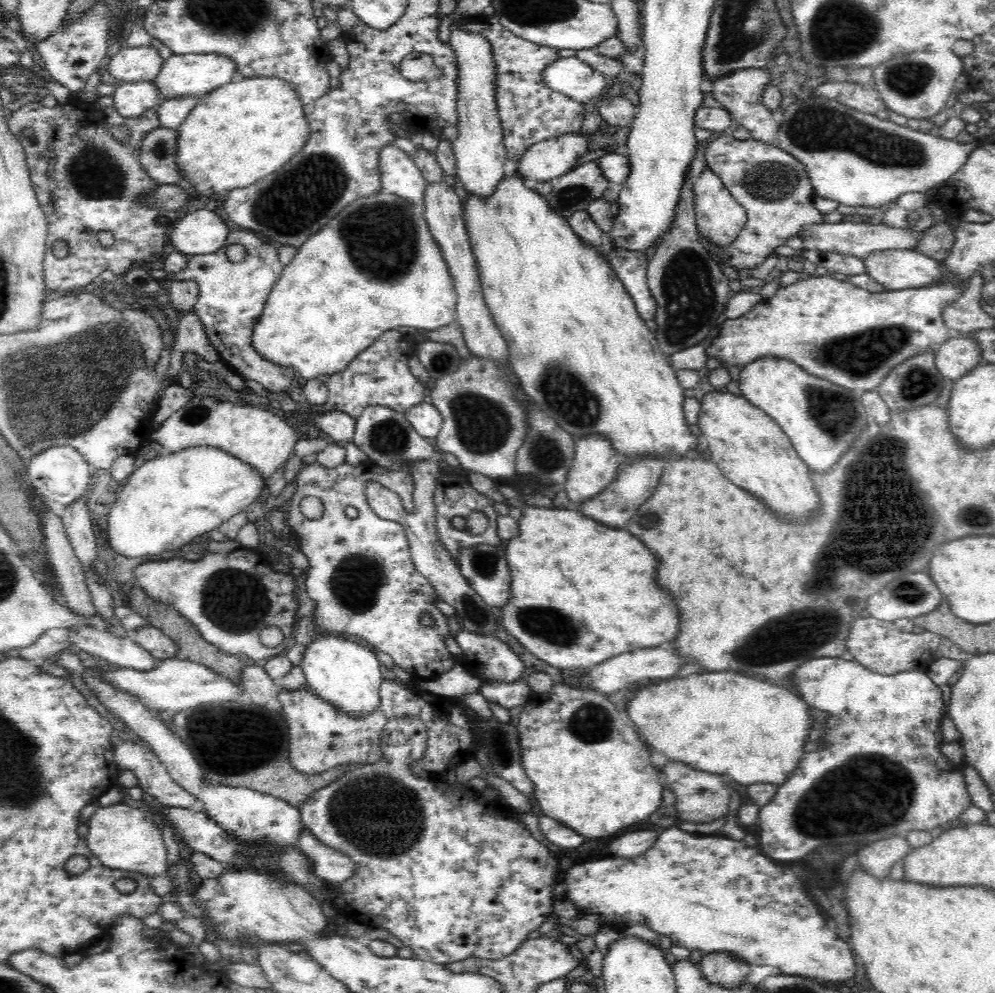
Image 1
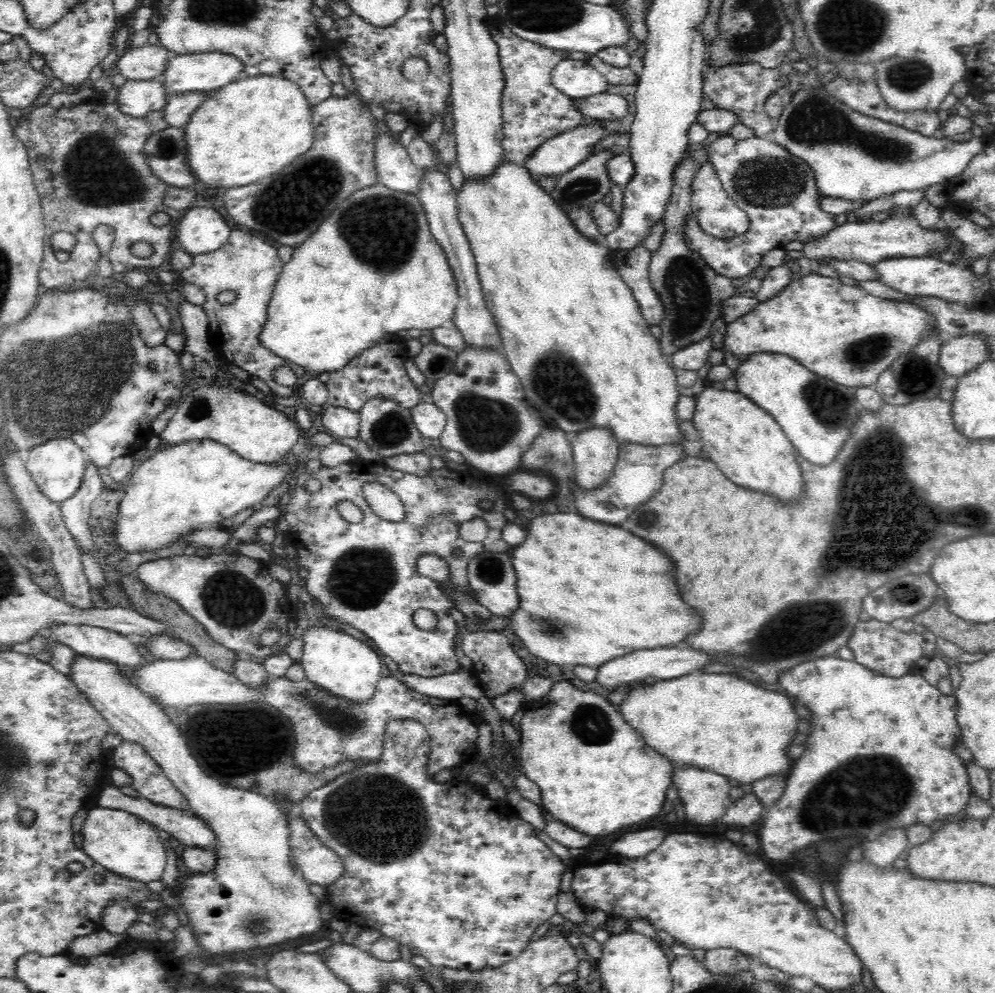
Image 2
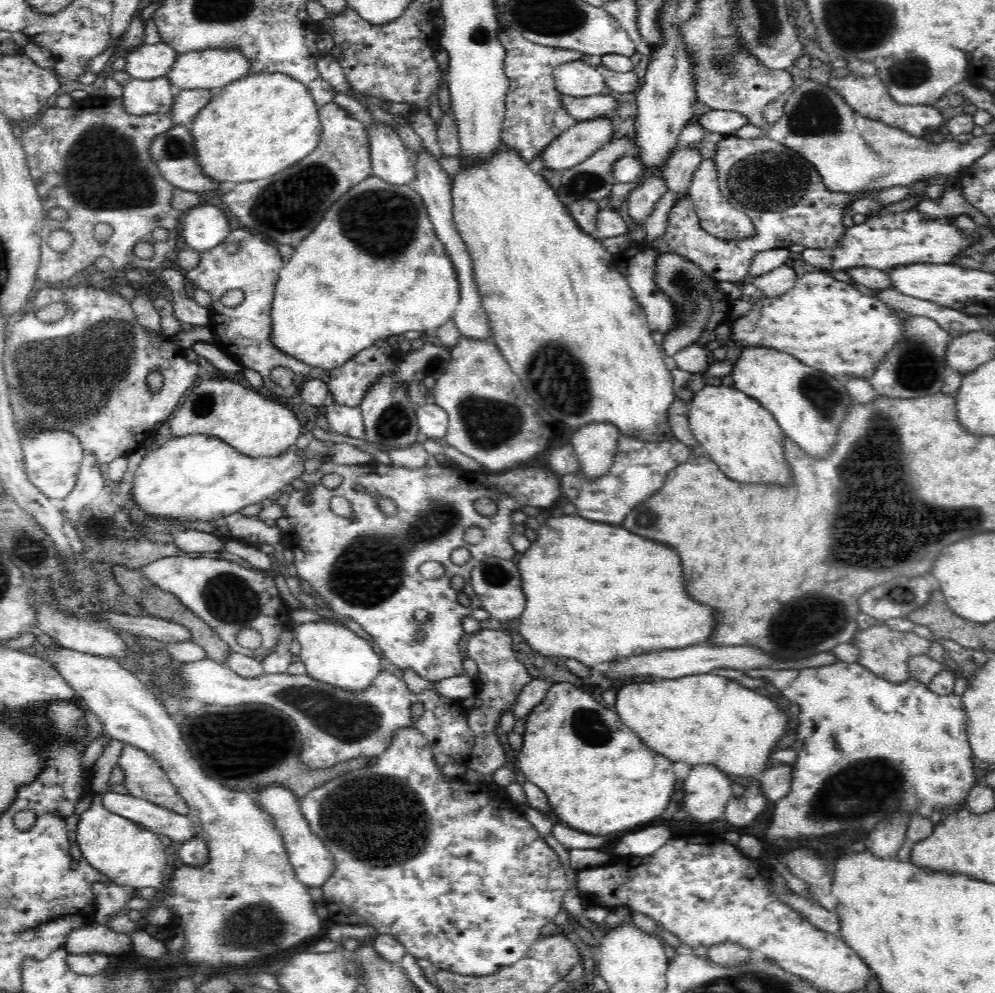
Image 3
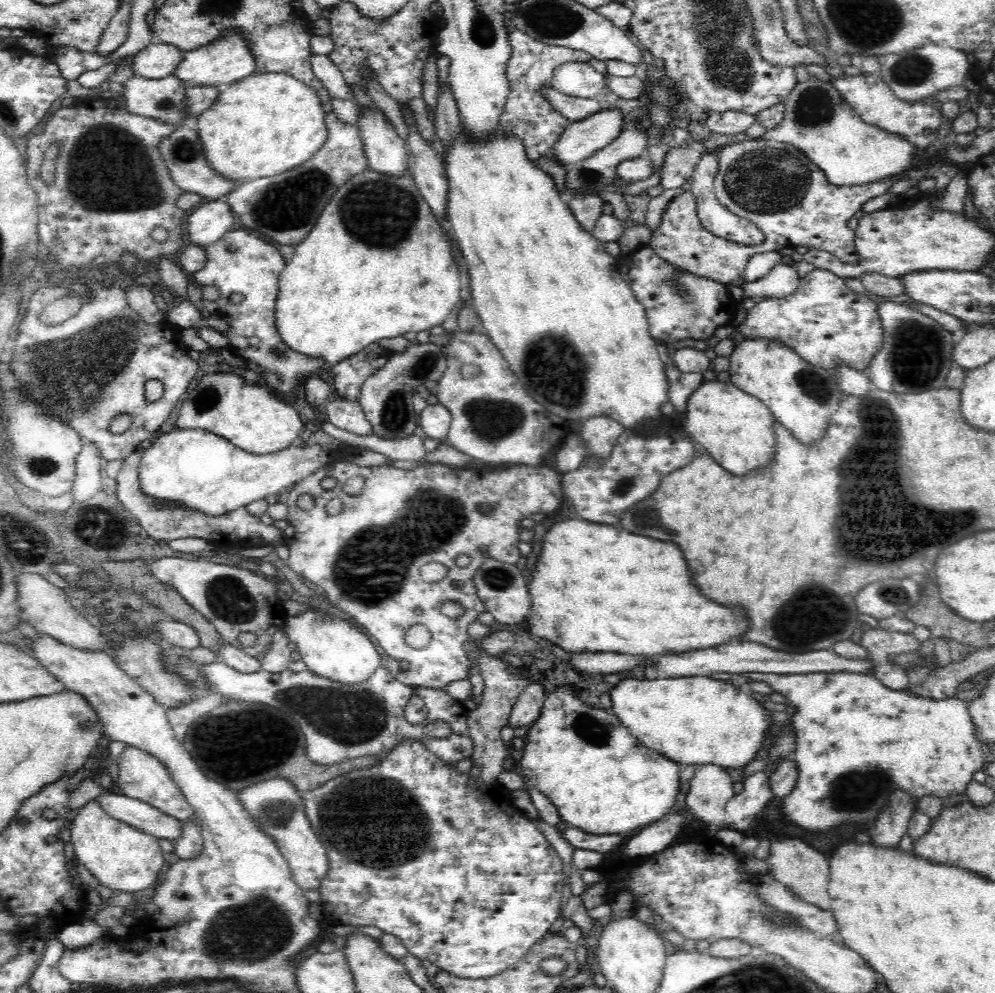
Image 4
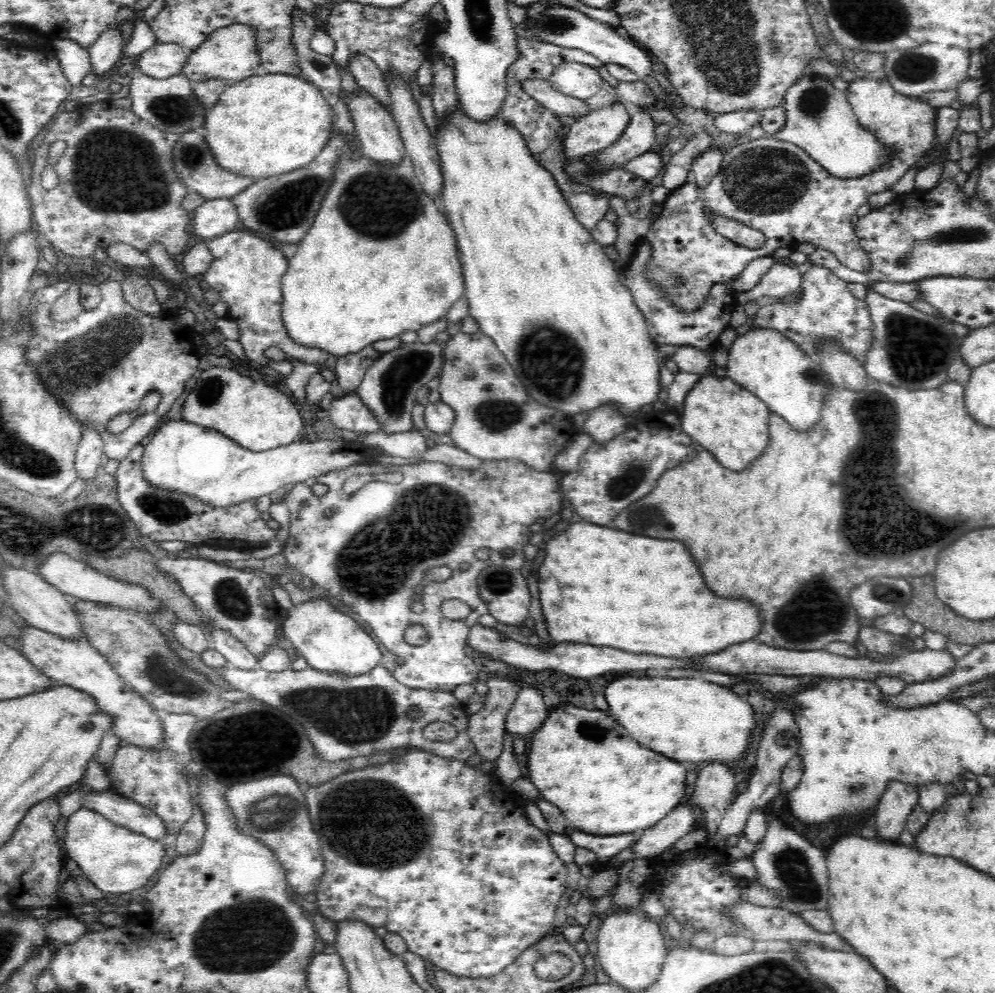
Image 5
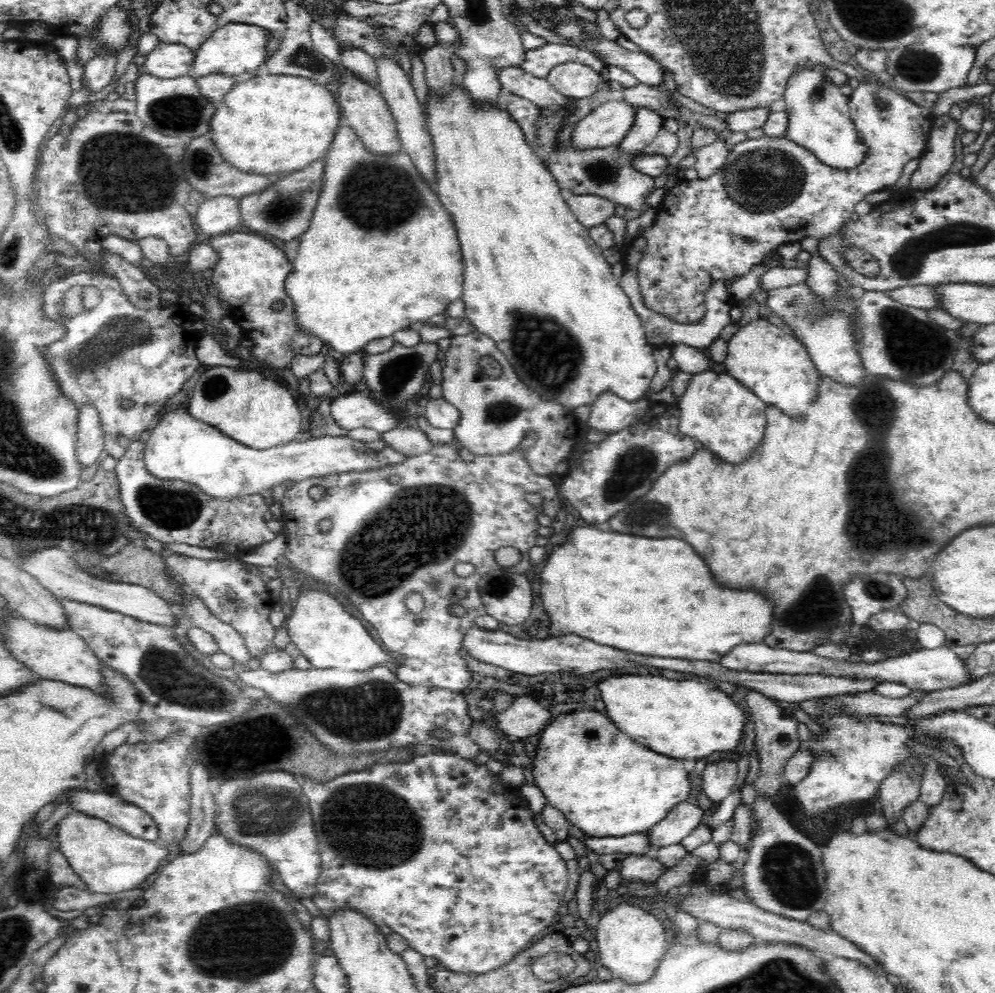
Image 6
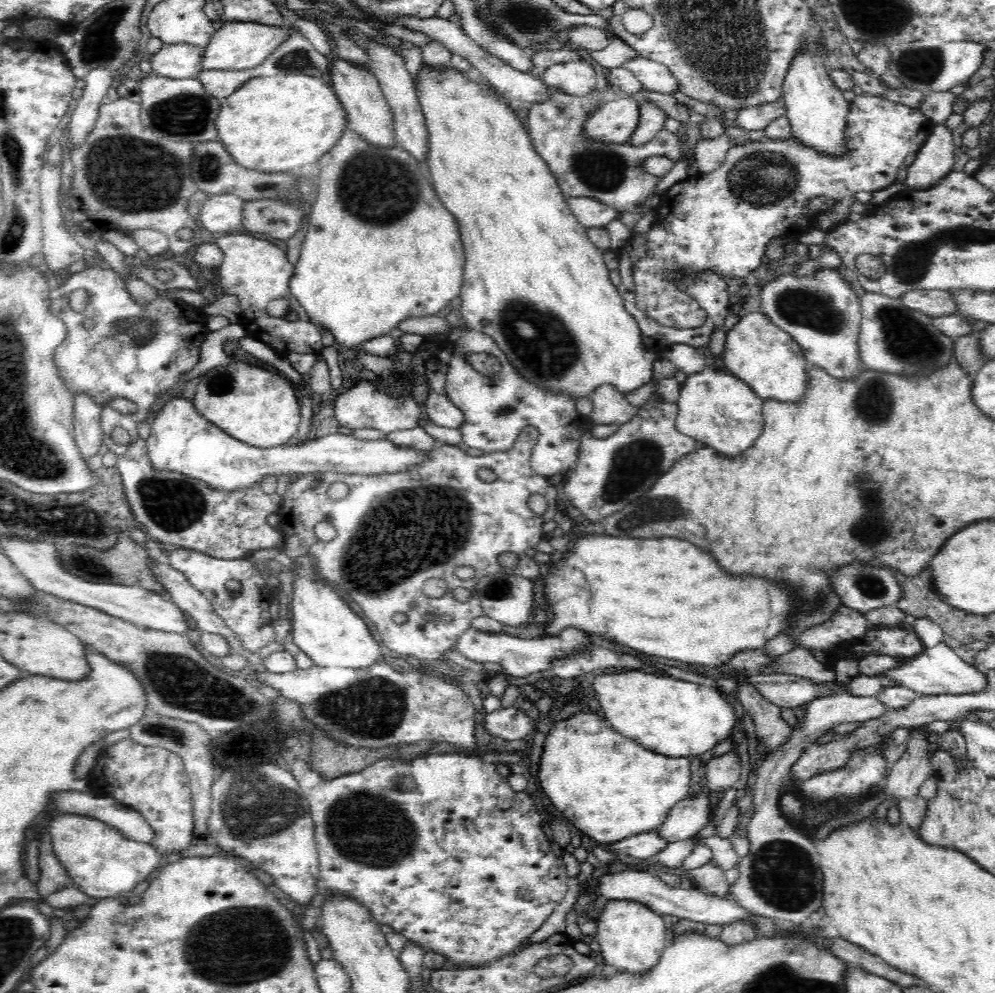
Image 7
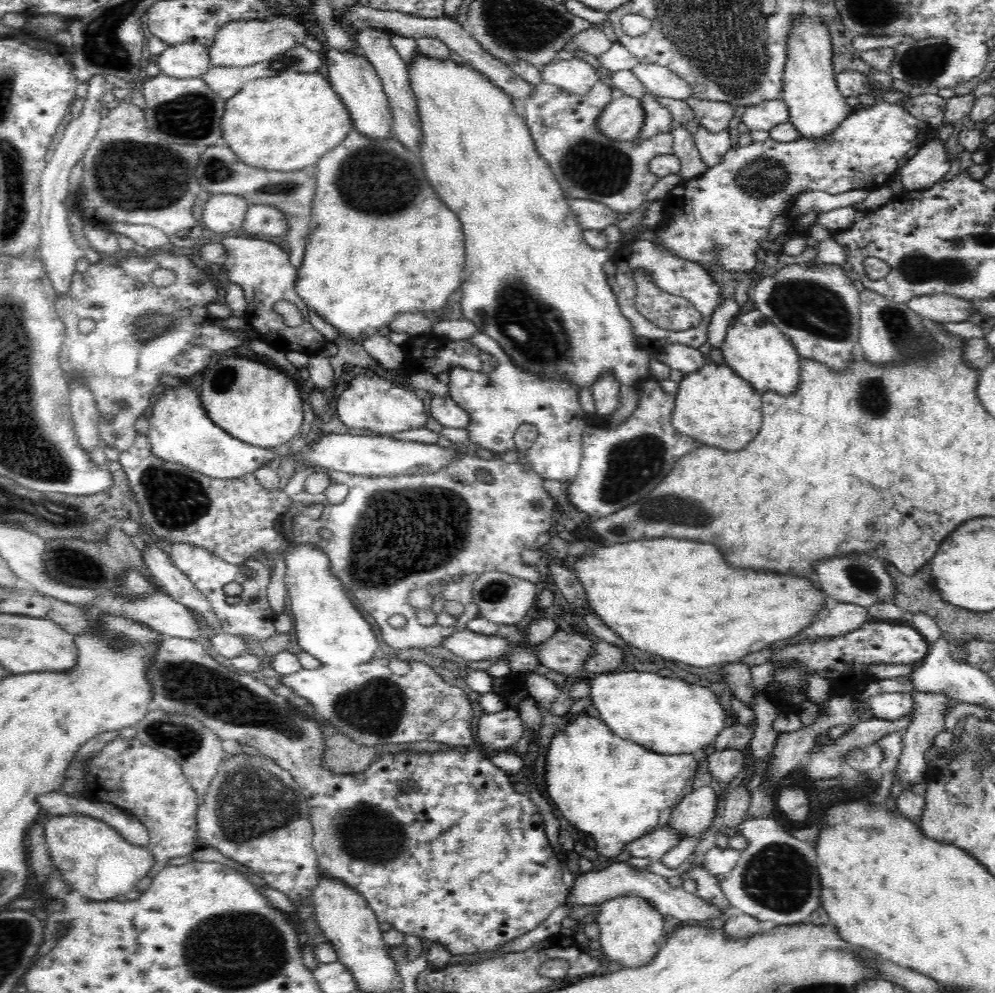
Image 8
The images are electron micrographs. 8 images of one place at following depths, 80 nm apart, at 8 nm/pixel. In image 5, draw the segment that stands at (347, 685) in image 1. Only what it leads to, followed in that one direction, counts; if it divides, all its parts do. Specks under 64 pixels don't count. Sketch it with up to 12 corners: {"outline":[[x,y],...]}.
{"outline":[[330,599],[298,604],[283,634],[316,670],[380,664],[380,646]]}

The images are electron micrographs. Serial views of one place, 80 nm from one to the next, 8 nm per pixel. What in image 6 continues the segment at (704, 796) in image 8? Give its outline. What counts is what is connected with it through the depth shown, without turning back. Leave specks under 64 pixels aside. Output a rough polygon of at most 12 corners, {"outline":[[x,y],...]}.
{"outline":[[678,804],[646,832],[650,851],[680,843],[702,824],[699,806]]}

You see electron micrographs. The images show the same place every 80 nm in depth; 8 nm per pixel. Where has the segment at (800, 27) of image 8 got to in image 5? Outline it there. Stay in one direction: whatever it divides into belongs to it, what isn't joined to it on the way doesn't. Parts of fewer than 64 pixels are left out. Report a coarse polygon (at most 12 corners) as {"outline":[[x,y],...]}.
{"outline":[[822,76],[787,90],[771,135],[803,148],[834,178],[862,178],[892,147],[860,126]]}

